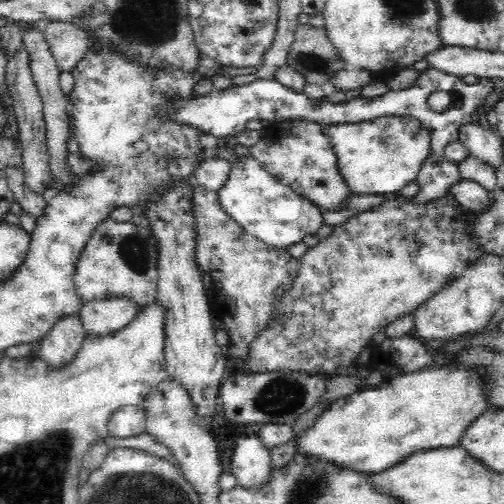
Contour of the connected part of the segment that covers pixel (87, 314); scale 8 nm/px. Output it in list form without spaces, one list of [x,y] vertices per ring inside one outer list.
[[[112,296],[83,303],[77,315],[86,333],[108,335],[136,320],[143,308],[139,302],[126,296]]]

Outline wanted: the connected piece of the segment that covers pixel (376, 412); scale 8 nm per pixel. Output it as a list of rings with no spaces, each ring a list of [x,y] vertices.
[[[460,367],[427,369],[337,398],[294,442],[295,456],[374,474],[412,453],[459,444],[462,433],[487,408],[482,377]]]

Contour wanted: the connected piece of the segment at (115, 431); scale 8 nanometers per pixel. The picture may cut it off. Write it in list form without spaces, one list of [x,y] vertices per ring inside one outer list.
[[[140,406],[118,407],[107,424],[106,435],[128,438],[145,432],[145,408]]]

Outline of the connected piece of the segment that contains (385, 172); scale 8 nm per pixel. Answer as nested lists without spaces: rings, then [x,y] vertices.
[[[410,115],[384,116],[369,121],[321,125],[321,131],[332,145],[338,172],[352,195],[392,194],[414,182],[430,154],[429,132]]]

